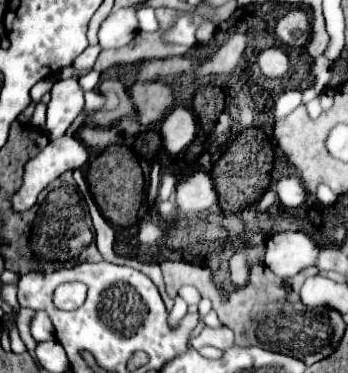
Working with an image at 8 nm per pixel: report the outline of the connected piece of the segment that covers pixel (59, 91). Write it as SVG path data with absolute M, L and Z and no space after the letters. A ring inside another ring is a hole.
M56 80L52 86L52 100L48 102L46 132L50 140L60 138L74 118L84 108L84 92L78 80Z

